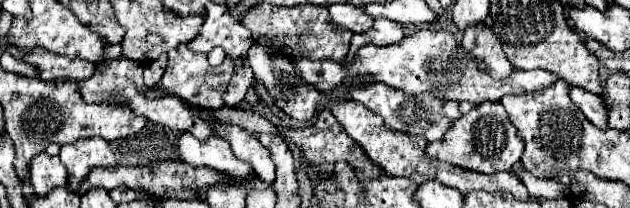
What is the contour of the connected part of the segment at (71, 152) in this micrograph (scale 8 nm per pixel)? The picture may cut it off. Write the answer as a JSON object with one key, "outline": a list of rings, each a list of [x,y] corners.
{"outline":[[[88,137],[84,141],[74,141],[62,145],[60,161],[68,169],[70,189],[78,191],[80,183],[88,177],[92,167],[114,167],[116,159],[108,143],[102,137]]]}

